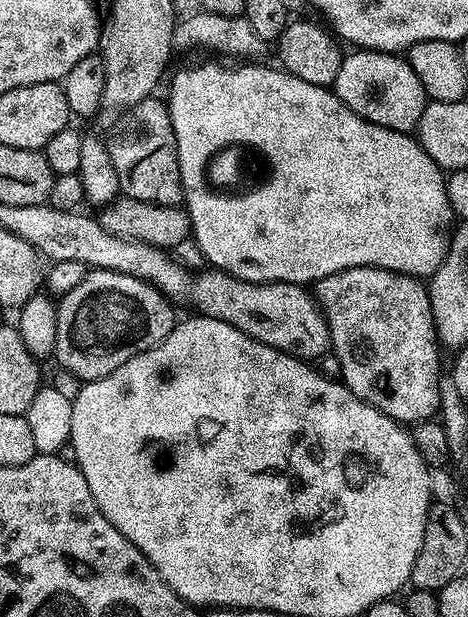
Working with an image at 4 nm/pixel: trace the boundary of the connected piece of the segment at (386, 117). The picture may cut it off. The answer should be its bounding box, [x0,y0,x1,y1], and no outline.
[334,50,430,133]

